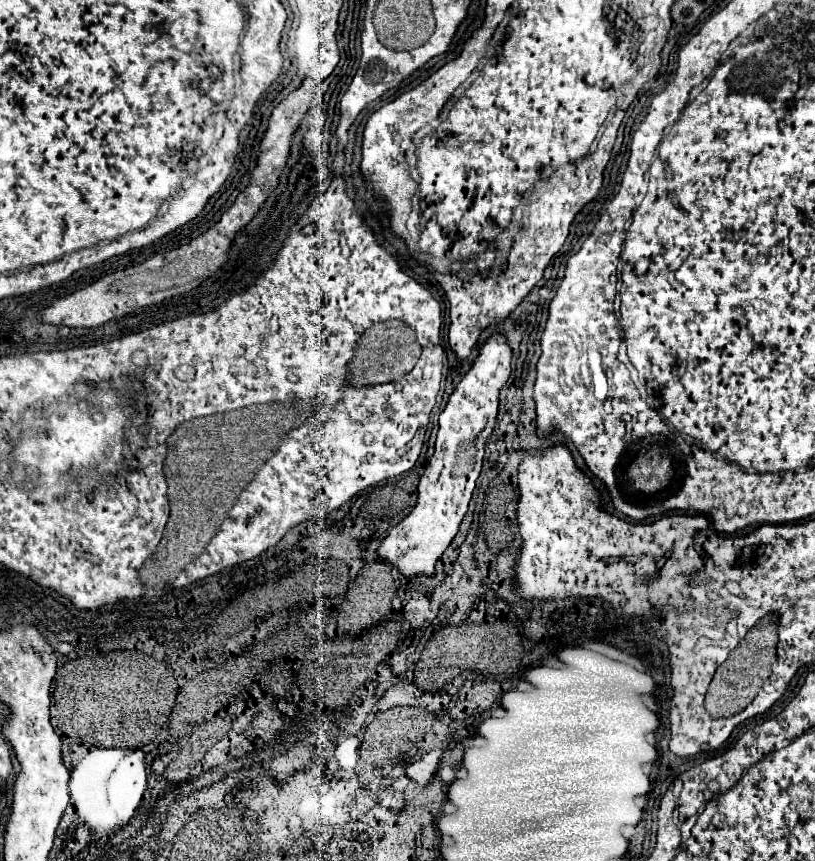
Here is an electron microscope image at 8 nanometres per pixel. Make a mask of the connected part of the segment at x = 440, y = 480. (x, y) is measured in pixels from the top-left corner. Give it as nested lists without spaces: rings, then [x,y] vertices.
[[[503,335],[491,337],[483,345],[479,357],[473,361],[469,373],[455,387],[443,413],[439,415],[435,451],[419,481],[417,505],[399,525],[389,531],[389,535],[377,549],[377,557],[393,565],[405,579],[417,575],[431,577],[437,559],[457,535],[459,523],[467,513],[467,505],[481,471],[485,443],[495,427],[499,389],[505,385],[507,377],[513,371],[511,357],[513,351],[507,345],[507,339]]]

